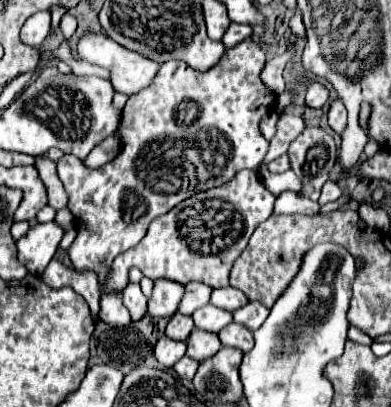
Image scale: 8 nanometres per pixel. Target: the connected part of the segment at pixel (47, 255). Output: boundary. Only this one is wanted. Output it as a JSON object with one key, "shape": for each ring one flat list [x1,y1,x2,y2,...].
{"shape":[[54,222,30,226,30,230,16,242,18,260,28,268,32,276,40,276,56,254,62,236,64,230]]}

